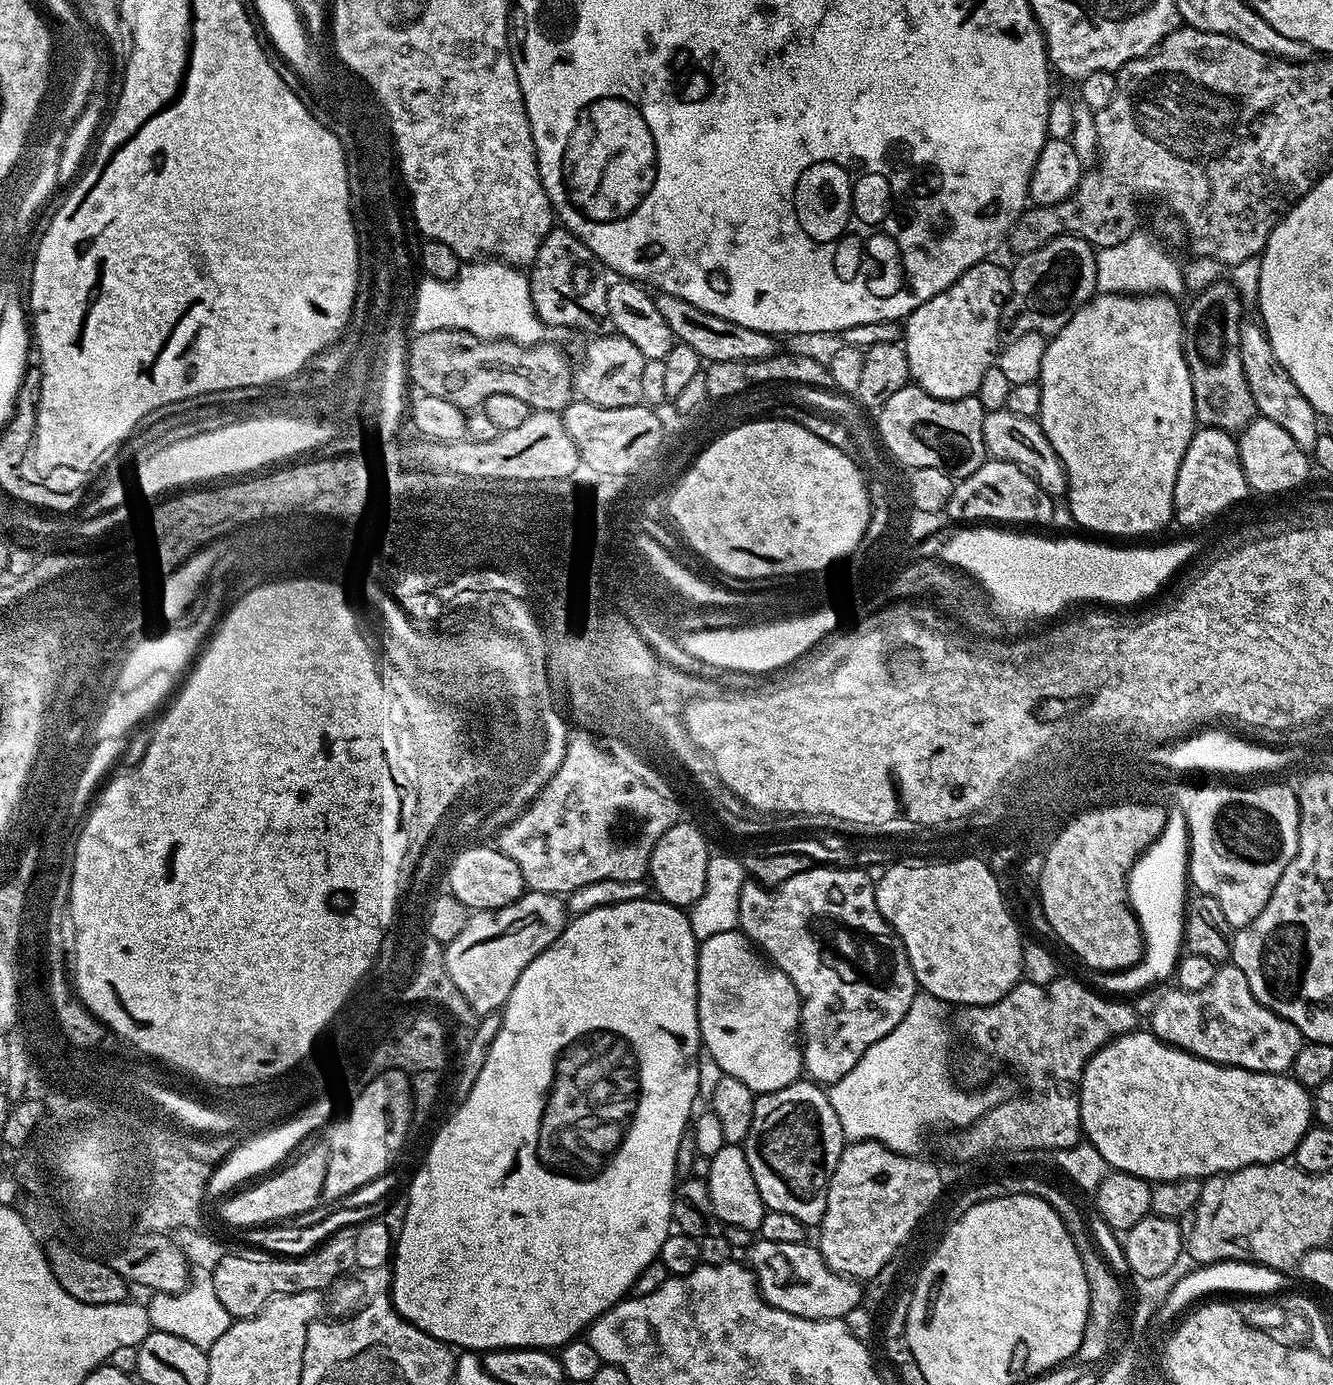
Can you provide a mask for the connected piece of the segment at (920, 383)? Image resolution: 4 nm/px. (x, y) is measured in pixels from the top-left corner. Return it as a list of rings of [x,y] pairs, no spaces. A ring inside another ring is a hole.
[[[985,262],[975,264],[962,278],[958,278],[942,294],[934,294],[930,302],[918,306],[906,318],[902,328],[902,343],[908,359],[908,375],[917,388],[926,390],[934,398],[943,400],[961,400],[967,396],[977,395],[982,376],[998,360],[1001,347],[1000,315],[1004,312],[1004,303],[1012,293],[1012,274],[1000,264]]]

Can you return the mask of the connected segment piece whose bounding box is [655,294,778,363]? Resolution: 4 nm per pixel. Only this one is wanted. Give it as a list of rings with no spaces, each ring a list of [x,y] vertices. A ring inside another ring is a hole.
[[[663,294],[655,297],[658,310],[666,326],[670,326],[673,337],[679,343],[690,346],[704,362],[742,362],[770,359],[777,355],[777,337],[767,332],[750,330],[750,326],[738,326],[738,322],[730,322],[726,318],[718,318],[714,314],[706,314],[706,310],[698,310],[698,306],[690,306],[690,302],[682,302],[677,296]]]

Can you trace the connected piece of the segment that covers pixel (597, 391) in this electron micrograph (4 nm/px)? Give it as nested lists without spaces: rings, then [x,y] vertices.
[[[617,332],[595,335],[588,341],[573,373],[575,393],[588,404],[603,409],[622,409],[643,403],[642,371],[646,359],[638,346]]]

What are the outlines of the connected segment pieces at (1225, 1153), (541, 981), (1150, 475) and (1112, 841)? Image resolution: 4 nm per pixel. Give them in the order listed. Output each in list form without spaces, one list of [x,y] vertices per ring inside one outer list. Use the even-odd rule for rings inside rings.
[[[1137,1030],[1111,1040],[1102,1050],[1098,1050],[1088,1060],[1080,1079],[1080,1126],[1087,1143],[1092,1144],[1102,1158],[1106,1158],[1109,1169],[1134,1174],[1149,1182],[1162,1180],[1200,1180],[1209,1176],[1219,1176],[1222,1172],[1236,1172],[1251,1164],[1275,1164],[1284,1162],[1295,1153],[1298,1142],[1314,1124],[1314,1096],[1303,1088],[1291,1075],[1278,1072],[1251,1072],[1245,1068],[1234,1068],[1215,1064],[1202,1057],[1193,1056],[1181,1048],[1164,1043],[1151,1030]]]
[[[645,898],[622,902],[614,906],[602,906],[598,910],[590,910],[586,914],[569,919],[564,925],[564,933],[549,948],[542,950],[542,954],[538,954],[538,958],[534,958],[534,962],[530,962],[526,970],[522,970],[507,1004],[502,1009],[498,1038],[494,1038],[478,1078],[471,1081],[469,1088],[472,1089],[469,1090],[468,1097],[457,1106],[456,1113],[437,1130],[436,1137],[433,1138],[432,1145],[428,1148],[428,1157],[425,1158],[424,1165],[417,1170],[416,1177],[413,1178],[412,1185],[408,1188],[408,1209],[404,1212],[404,1225],[401,1226],[400,1232],[398,1228],[398,1235],[394,1240],[394,1255],[390,1261],[392,1274],[390,1299],[392,1307],[402,1319],[408,1320],[418,1330],[430,1334],[444,1344],[449,1346],[457,1344],[457,1349],[471,1350],[477,1354],[483,1354],[492,1348],[559,1350],[565,1344],[577,1339],[602,1313],[610,1310],[631,1293],[638,1274],[642,1274],[646,1266],[650,1266],[658,1259],[663,1243],[666,1242],[670,1229],[673,1227],[672,1200],[674,1185],[678,1180],[675,1170],[675,1154],[684,1132],[689,1131],[690,1121],[694,1116],[692,1103],[697,1102],[699,1097],[698,1072],[702,1041],[698,1022],[698,994],[696,993],[697,951],[698,941],[692,932],[687,915],[681,909],[675,908],[672,904],[666,904],[659,898]]]
[[[1105,292],[1092,297],[1088,303],[1082,305],[1073,316],[1070,322],[1066,322],[1066,326],[1062,326],[1062,330],[1055,333],[1048,340],[1048,349],[1042,358],[1042,370],[1040,371],[1040,379],[1038,381],[1042,390],[1042,410],[1039,414],[1039,422],[1042,430],[1046,434],[1046,438],[1050,438],[1050,446],[1054,446],[1054,450],[1058,454],[1058,458],[1062,462],[1062,466],[1066,470],[1066,478],[1068,479],[1068,490],[1066,493],[1066,501],[1068,500],[1068,512],[1081,524],[1084,528],[1089,528],[1092,532],[1101,532],[1101,537],[1112,538],[1108,536],[1148,536],[1151,532],[1160,532],[1169,523],[1174,520],[1172,507],[1174,506],[1174,482],[1178,482],[1178,466],[1182,466],[1182,458],[1186,454],[1186,446],[1190,446],[1192,436],[1196,433],[1196,411],[1194,410],[1194,390],[1191,386],[1191,372],[1188,369],[1187,358],[1184,356],[1184,317],[1182,315],[1181,305],[1178,306],[1177,301],[1170,296],[1162,296],[1159,294],[1125,294],[1122,292]]]
[[[1113,802],[1107,803],[1099,807],[1090,807],[1087,810],[1081,811],[1079,814],[1072,817],[1067,824],[1060,829],[1060,833],[1047,845],[1046,855],[1044,856],[1044,865],[1042,866],[1042,874],[1038,887],[1038,903],[1041,910],[1044,911],[1045,918],[1050,922],[1052,927],[1052,936],[1055,939],[1060,939],[1074,955],[1080,960],[1085,960],[1084,964],[1089,969],[1099,970],[1105,973],[1113,973],[1117,970],[1131,968],[1141,960],[1144,954],[1144,936],[1140,930],[1140,923],[1137,920],[1135,912],[1128,899],[1128,875],[1132,867],[1138,863],[1140,857],[1152,845],[1155,845],[1160,835],[1164,832],[1164,823],[1167,822],[1168,816],[1159,808],[1155,802]]]

